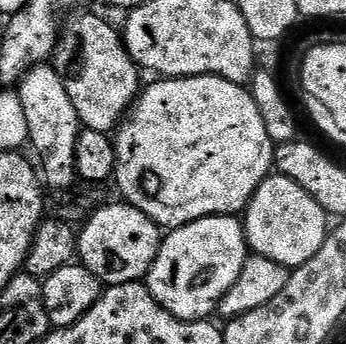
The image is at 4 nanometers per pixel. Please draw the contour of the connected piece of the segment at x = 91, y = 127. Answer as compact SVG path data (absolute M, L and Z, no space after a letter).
M78 16L67 28L65 25L61 29L52 53L52 65L64 82L64 89L71 98L81 127L92 132L113 133L140 92L140 83L138 84L140 69L130 56L119 29L117 32L108 21L101 20L98 16Z

